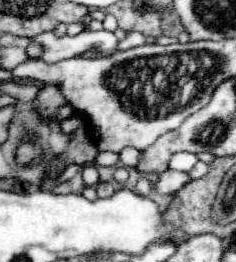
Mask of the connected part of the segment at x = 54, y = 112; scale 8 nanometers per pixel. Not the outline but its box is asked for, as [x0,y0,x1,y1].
[35,86,73,120]

